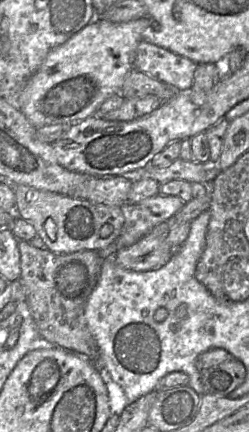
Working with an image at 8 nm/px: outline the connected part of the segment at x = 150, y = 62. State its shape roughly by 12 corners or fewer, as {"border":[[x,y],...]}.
{"border":[[143,40],[135,69],[172,85],[192,87],[197,65]]}

